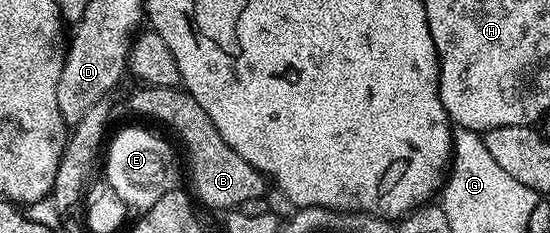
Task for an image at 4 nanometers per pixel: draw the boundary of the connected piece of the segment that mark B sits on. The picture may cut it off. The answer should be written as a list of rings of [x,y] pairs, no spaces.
[[[150,85],[139,87],[128,97],[128,105],[140,117],[153,117],[164,125],[169,125],[180,136],[184,149],[188,152],[188,169],[192,172],[192,189],[195,200],[200,201],[208,209],[224,209],[223,211],[239,210],[246,199],[258,199],[265,196],[270,189],[270,182],[264,174],[258,172],[210,123],[210,115],[202,111],[198,99],[194,99],[183,87],[171,89]]]

